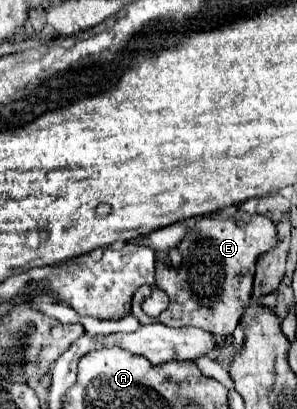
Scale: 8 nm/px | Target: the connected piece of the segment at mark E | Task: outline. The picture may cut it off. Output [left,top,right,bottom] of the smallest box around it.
[131,210,277,336]

